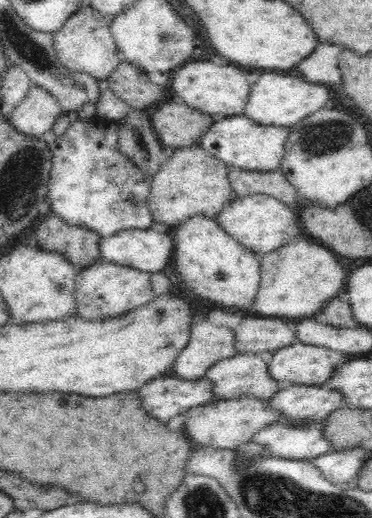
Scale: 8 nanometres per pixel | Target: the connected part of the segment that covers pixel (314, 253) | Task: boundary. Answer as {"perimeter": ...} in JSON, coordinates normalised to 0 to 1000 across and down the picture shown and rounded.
{"perimeter":[[[812,458],[699,496],[699,544],[664,606],[809,618],[858,598],[930,548],[925,517],[868,471]]]}

